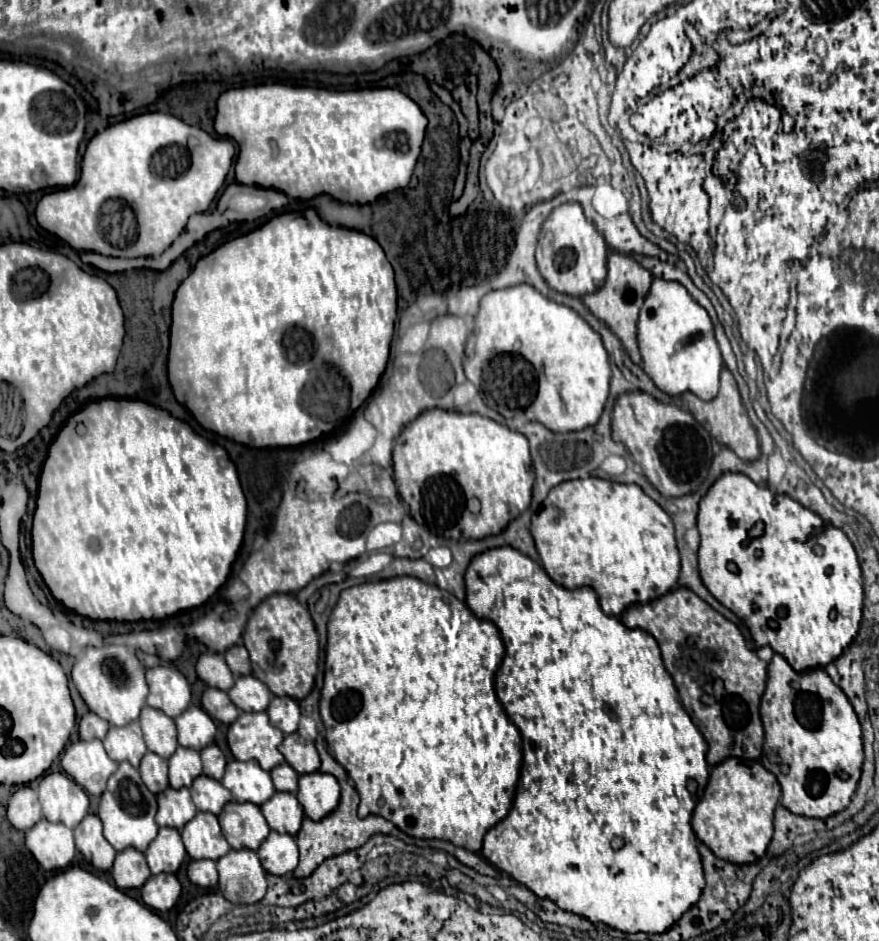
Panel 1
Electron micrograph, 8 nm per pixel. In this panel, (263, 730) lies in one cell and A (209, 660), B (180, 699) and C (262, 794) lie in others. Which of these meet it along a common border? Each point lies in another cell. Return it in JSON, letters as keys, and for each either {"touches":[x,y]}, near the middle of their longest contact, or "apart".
{"A":"apart","B":"apart","C":{"touches":[257,764]}}

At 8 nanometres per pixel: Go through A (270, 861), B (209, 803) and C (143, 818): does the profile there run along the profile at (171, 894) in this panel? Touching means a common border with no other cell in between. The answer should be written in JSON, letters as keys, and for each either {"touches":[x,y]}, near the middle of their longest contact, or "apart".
{"A":"apart","B":"apart","C":"apart"}

